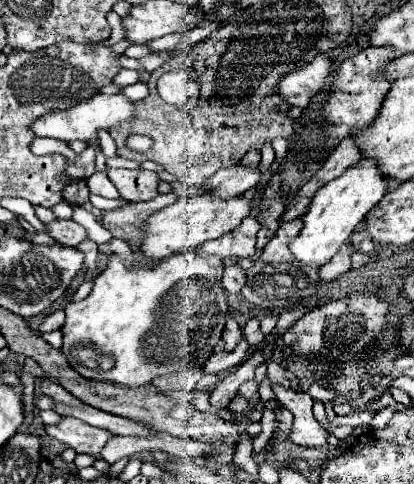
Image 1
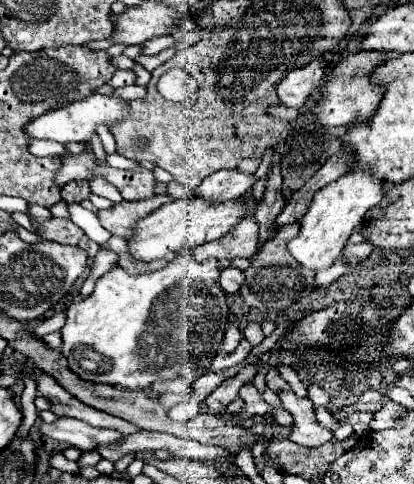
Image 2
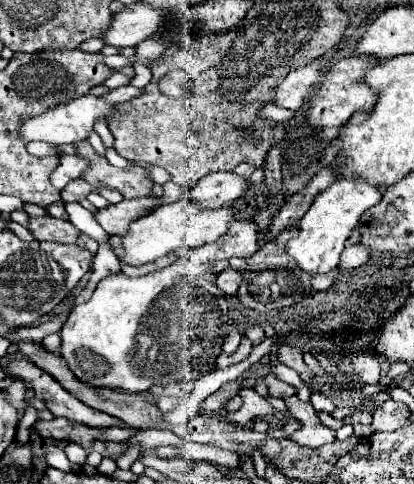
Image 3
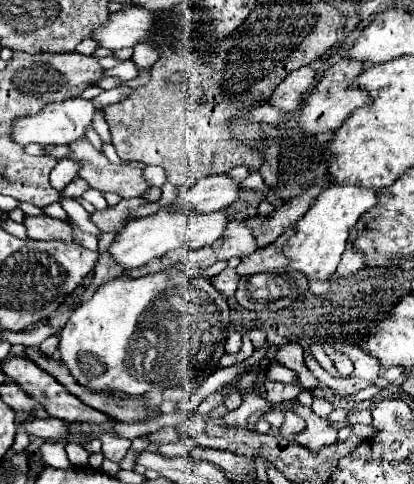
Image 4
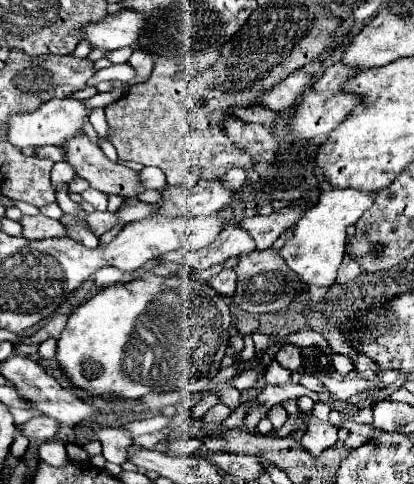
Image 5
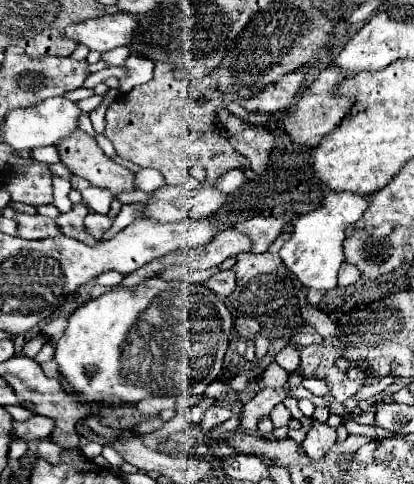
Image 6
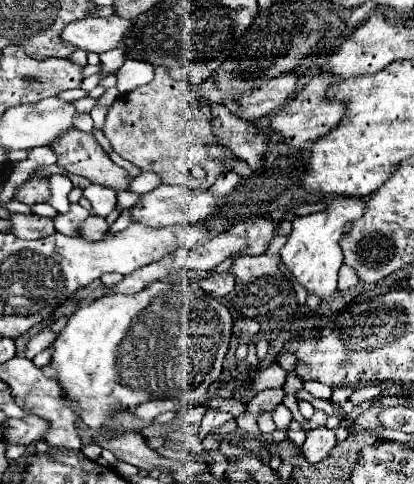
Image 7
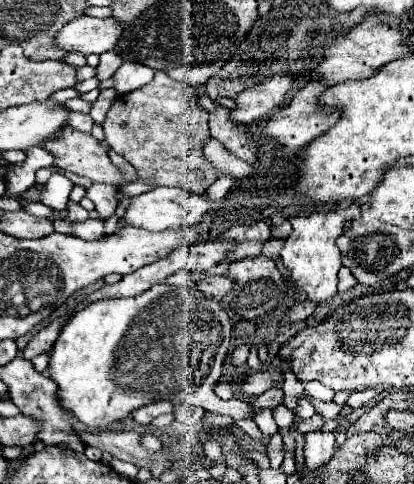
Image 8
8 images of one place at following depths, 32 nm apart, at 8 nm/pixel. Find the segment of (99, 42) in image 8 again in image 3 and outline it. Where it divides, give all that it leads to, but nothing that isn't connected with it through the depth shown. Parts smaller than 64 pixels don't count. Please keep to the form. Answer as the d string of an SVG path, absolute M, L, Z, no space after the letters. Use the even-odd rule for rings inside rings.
M144 2L124 6L122 12L114 14L112 26L102 40L120 48L138 46L140 42L160 32L160 28L164 28L164 16L168 16L168 10L152 8Z

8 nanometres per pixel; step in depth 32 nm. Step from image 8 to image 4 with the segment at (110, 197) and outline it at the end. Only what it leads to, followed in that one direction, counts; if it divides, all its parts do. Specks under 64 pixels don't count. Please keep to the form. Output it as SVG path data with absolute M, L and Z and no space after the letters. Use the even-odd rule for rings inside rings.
M88 190L88 192L84 194L84 198L86 198L96 210L104 210L104 208L108 206L108 202L104 200L104 196L102 196L98 190Z

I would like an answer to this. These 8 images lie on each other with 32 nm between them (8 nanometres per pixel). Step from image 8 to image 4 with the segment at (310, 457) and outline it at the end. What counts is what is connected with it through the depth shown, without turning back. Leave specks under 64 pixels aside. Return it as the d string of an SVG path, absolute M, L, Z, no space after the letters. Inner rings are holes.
M292 400L292 404L294 404L294 408L292 408L294 414L306 422L304 430L294 434L294 440L300 446L306 446L312 452L318 452L322 446L336 442L336 430L332 426L328 426L326 420L318 418L310 406L302 406L298 400Z

